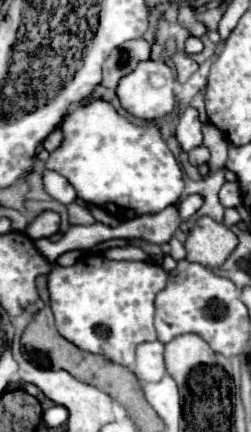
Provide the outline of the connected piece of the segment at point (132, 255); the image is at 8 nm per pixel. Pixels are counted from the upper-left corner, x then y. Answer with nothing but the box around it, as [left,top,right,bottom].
[105,246,147,260]

